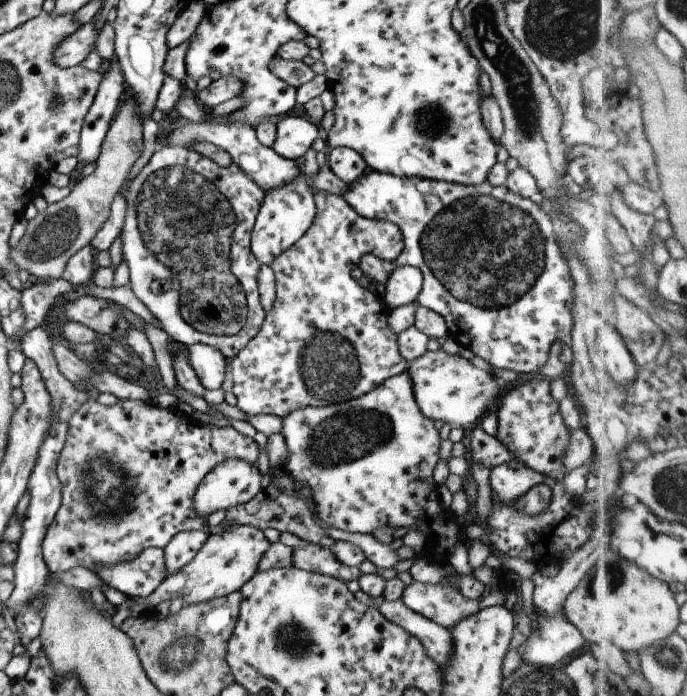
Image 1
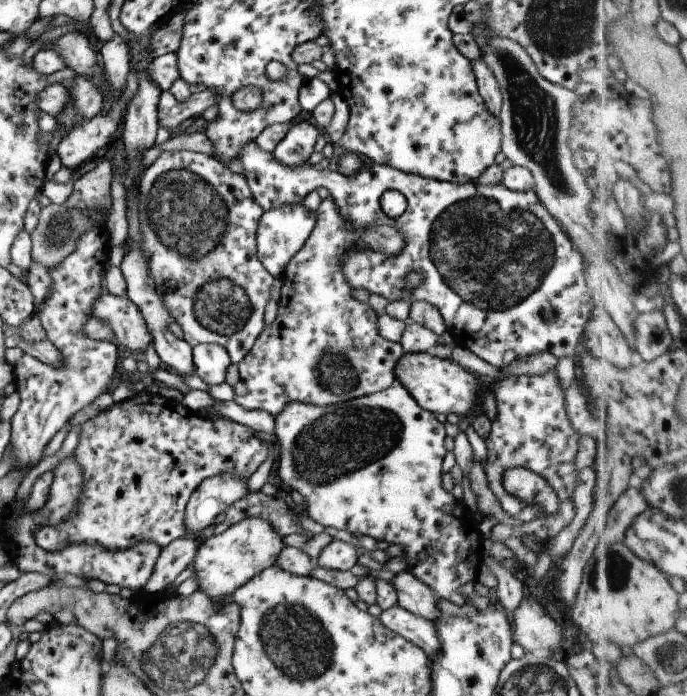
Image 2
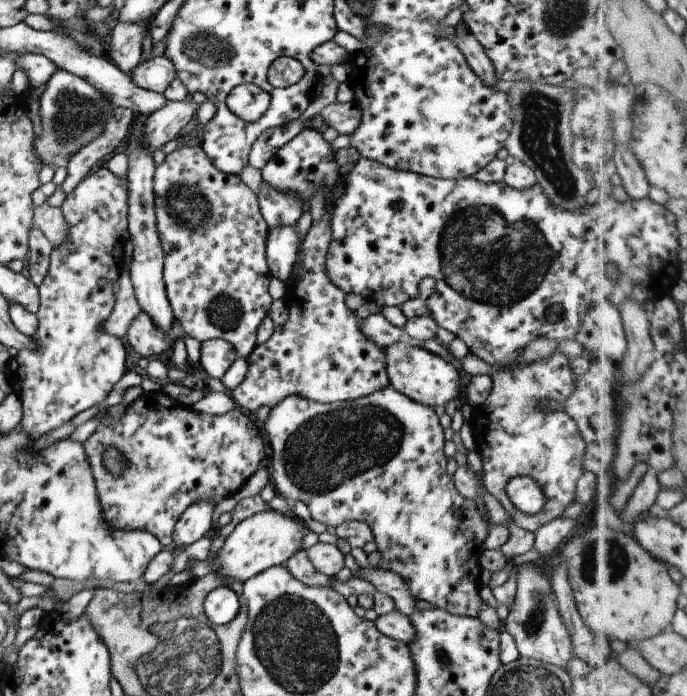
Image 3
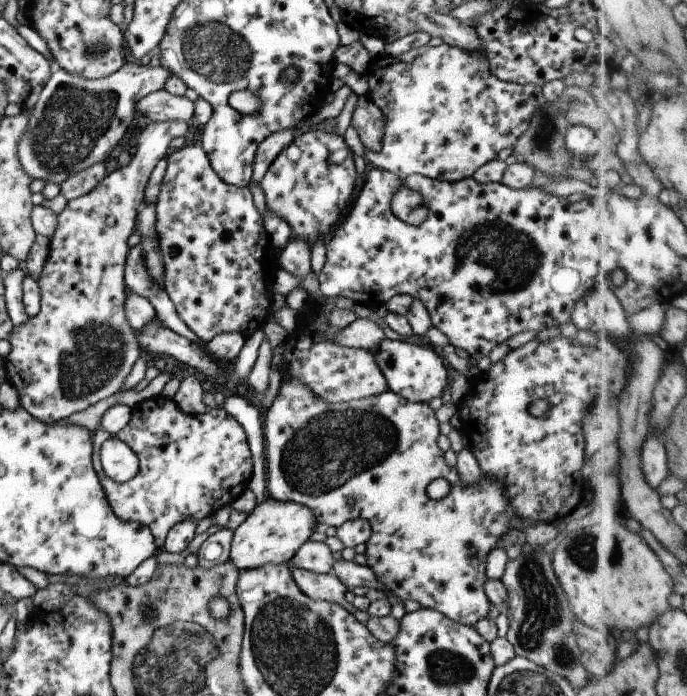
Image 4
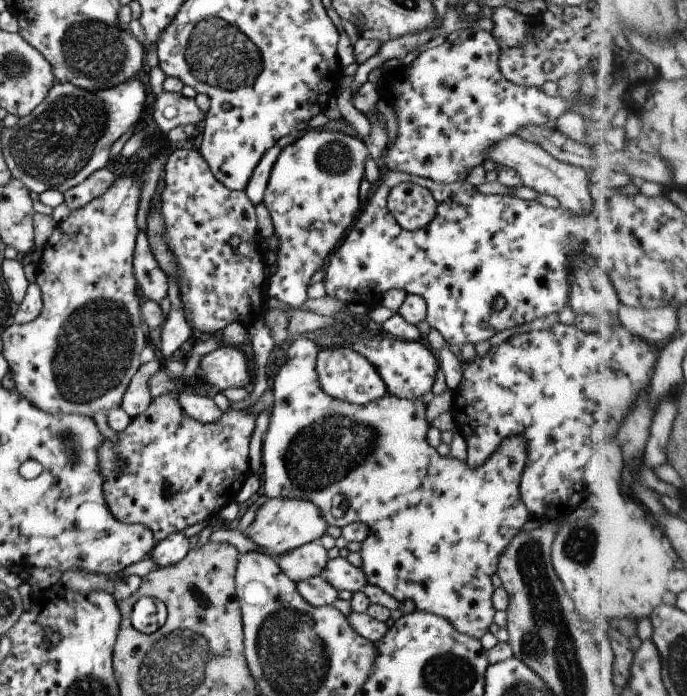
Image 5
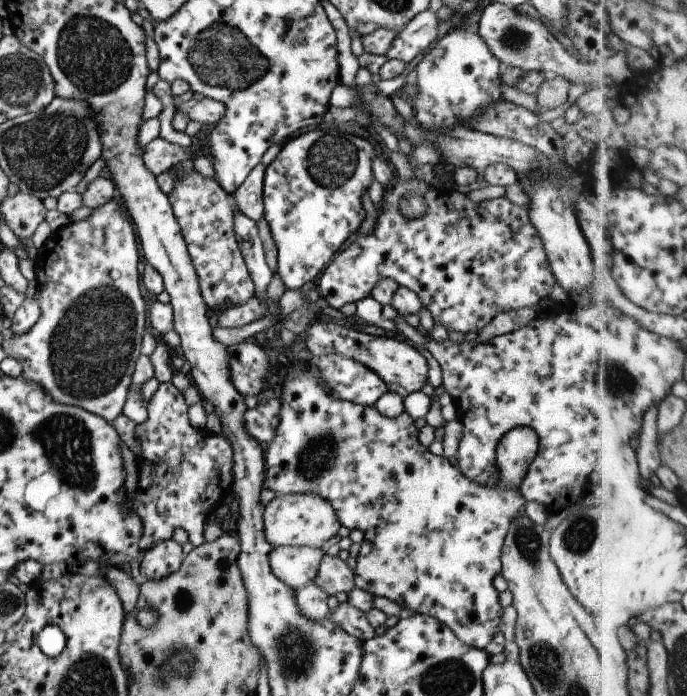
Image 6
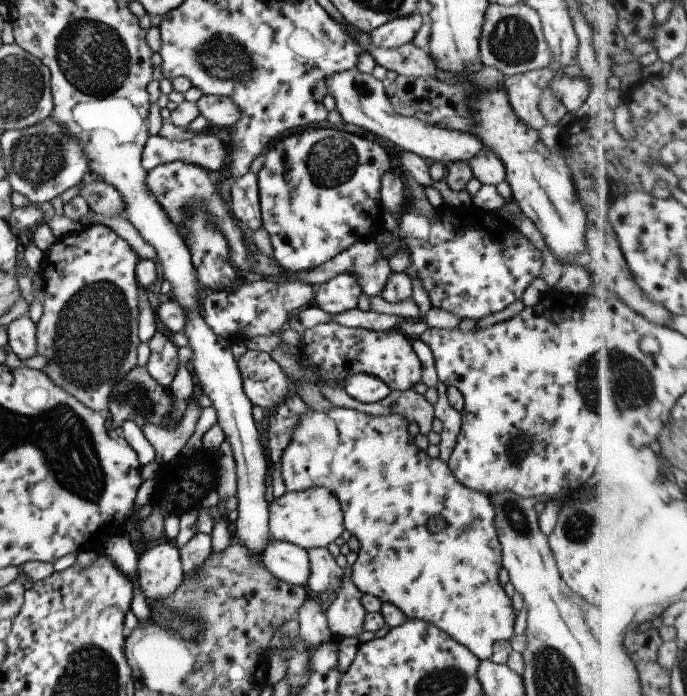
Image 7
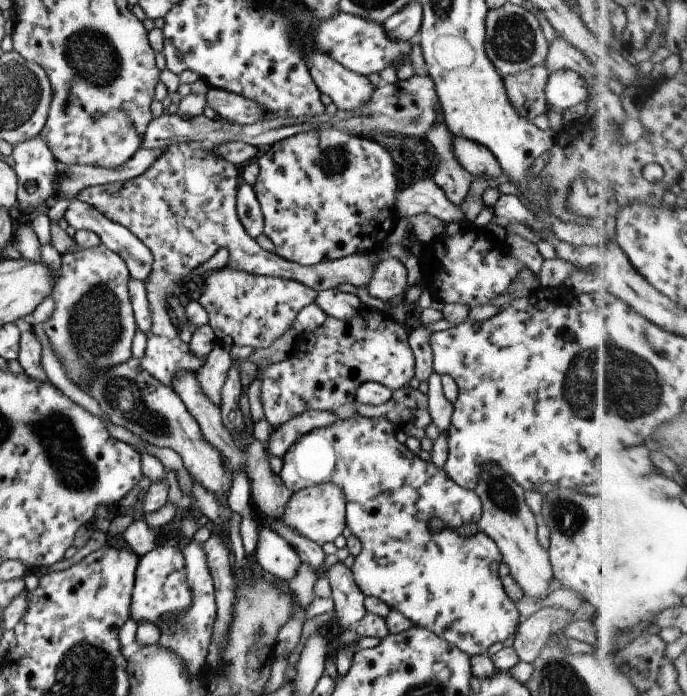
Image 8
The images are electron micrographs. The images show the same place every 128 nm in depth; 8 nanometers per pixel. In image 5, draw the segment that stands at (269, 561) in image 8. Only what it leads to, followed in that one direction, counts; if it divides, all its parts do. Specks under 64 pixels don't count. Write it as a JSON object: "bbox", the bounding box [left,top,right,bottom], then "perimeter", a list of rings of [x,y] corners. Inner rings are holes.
{"bbox":[271,539,328,583],"perimeter":[[[319,539],[271,558],[277,563],[279,570],[294,583],[319,575],[328,560],[326,550]]]}

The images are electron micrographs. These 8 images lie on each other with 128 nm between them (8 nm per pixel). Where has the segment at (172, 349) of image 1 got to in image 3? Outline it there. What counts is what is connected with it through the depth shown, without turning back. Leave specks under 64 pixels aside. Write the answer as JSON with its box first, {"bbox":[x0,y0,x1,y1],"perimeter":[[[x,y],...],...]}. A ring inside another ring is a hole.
{"bbox":[199,339,236,380],"perimeter":[[[212,339],[200,344],[199,363],[207,377],[220,380],[227,368],[236,360],[234,349],[222,339]]]}

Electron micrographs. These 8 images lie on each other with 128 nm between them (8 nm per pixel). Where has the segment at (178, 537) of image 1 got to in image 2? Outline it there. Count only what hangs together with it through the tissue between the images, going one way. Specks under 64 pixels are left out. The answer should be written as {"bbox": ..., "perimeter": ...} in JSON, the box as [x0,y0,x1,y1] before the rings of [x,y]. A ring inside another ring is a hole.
{"bbox":[143,536,200,596],"perimeter":[[[185,536],[161,548],[153,564],[151,576],[147,578],[143,589],[157,596],[165,592],[165,586],[169,586],[177,578],[179,572],[185,570],[189,562],[193,560],[199,541],[200,538]]]}

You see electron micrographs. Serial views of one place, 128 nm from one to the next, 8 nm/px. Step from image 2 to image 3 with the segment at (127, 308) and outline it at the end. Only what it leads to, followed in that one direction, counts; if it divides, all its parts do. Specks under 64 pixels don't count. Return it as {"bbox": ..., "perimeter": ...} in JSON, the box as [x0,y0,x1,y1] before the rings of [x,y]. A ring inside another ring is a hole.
{"bbox":[125,312,173,357],"perimeter":[[[141,312],[127,326],[125,342],[139,355],[139,357],[152,354],[167,354],[172,348],[173,338],[163,335],[152,326],[149,316]]]}

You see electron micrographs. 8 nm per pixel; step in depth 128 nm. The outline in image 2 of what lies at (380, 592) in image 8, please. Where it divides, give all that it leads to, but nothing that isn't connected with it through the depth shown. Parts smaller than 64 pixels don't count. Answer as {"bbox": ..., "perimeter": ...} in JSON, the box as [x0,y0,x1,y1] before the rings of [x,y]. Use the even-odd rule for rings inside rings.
{"bbox":[272,379,483,606],"perimeter":[[[397,379],[393,380],[386,389],[379,392],[332,404],[331,406],[317,406],[303,404],[303,402],[285,404],[285,408],[274,416],[272,434],[276,438],[276,457],[273,465],[275,477],[278,484],[286,492],[291,490],[299,492],[305,504],[303,514],[309,516],[309,518],[325,528],[343,529],[353,535],[364,534],[365,536],[371,536],[376,541],[383,540],[388,544],[399,545],[405,561],[403,571],[409,571],[417,580],[431,588],[437,599],[444,598],[457,606],[462,606],[467,602],[467,598],[459,594],[459,586],[463,586],[467,582],[473,583],[476,580],[477,572],[482,562],[483,538],[477,528],[479,522],[475,519],[472,512],[474,510],[471,506],[457,501],[451,494],[451,491],[447,492],[441,486],[441,465],[446,453],[445,446],[443,446],[443,440],[445,440],[443,425],[436,420],[435,415],[427,412],[427,410],[423,410],[417,404],[409,396],[409,392],[397,382]]]}

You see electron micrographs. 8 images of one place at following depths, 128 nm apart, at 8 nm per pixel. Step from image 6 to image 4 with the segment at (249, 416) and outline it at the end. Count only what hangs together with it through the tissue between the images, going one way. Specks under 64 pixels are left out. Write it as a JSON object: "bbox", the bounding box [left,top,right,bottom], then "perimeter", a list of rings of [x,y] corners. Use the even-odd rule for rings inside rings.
{"bbox":[91,395,252,551],"perimeter":[[[157,395],[148,400],[137,402],[131,408],[129,422],[115,434],[115,437],[135,454],[138,461],[138,472],[123,483],[111,481],[100,468],[98,453],[101,444],[111,436],[97,429],[91,433],[92,468],[103,490],[108,507],[113,515],[122,522],[140,523],[152,534],[157,551],[162,550],[169,530],[184,519],[200,521],[227,507],[248,488],[252,476],[252,457],[242,427],[223,409],[208,409],[205,413],[193,415],[183,413],[170,399]]]}

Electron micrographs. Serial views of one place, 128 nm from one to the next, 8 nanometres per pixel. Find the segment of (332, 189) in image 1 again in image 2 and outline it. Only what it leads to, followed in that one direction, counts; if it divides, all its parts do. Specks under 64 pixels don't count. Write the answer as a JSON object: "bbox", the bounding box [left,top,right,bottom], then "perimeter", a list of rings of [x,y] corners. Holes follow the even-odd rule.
{"bbox":[255,204,315,278],"perimeter":[[[283,204],[279,208],[267,210],[261,214],[255,231],[257,260],[272,277],[279,278],[287,262],[303,246],[315,222],[315,211],[309,212],[303,204]]]}

